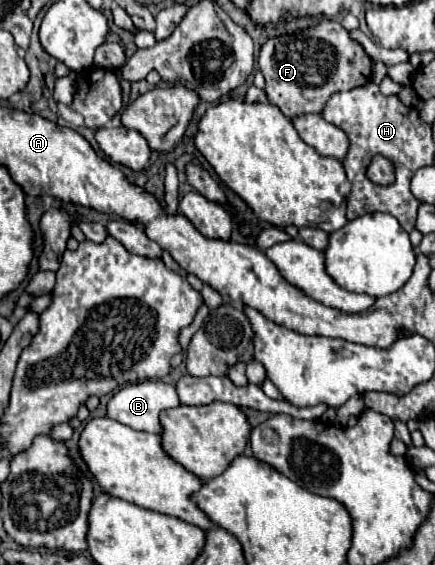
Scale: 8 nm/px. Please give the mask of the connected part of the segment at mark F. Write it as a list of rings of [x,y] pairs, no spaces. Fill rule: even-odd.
[[[323,19],[307,29],[269,37],[259,53],[259,69],[267,81],[265,93],[269,103],[277,105],[289,119],[301,113],[321,113],[333,93],[369,83],[371,67],[373,61],[337,19]]]

